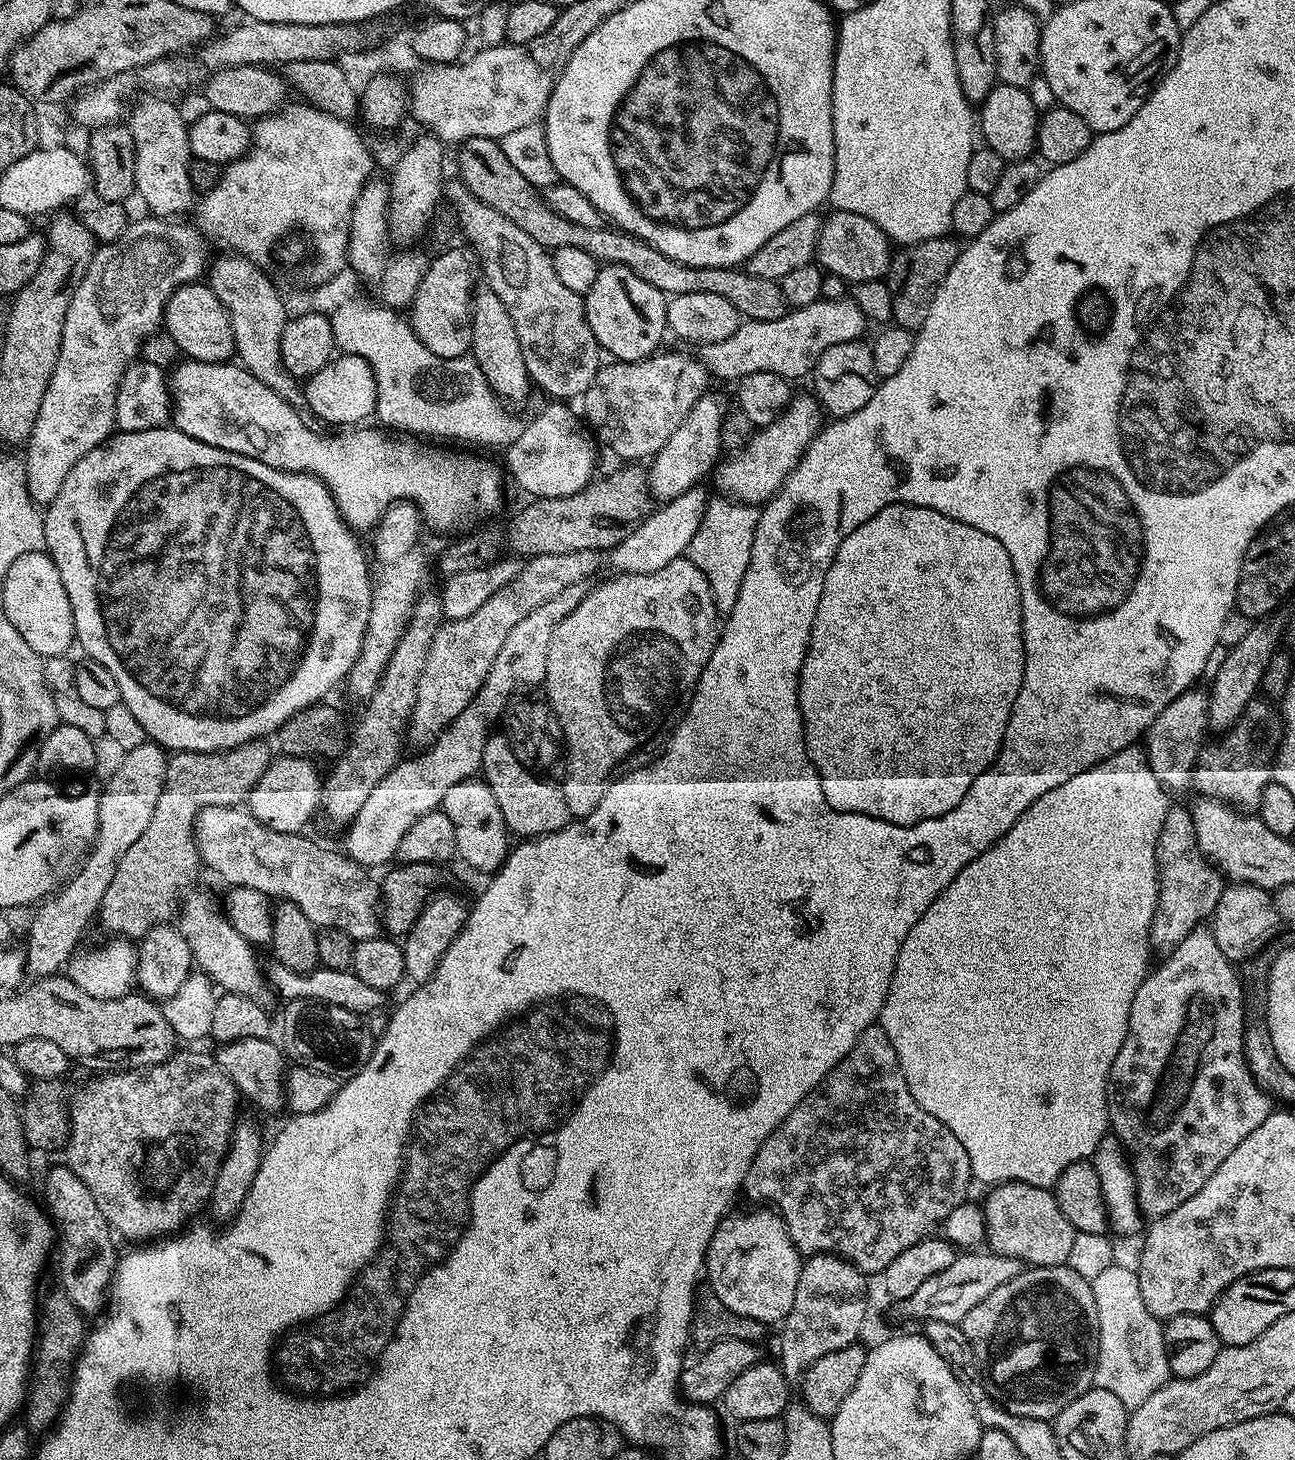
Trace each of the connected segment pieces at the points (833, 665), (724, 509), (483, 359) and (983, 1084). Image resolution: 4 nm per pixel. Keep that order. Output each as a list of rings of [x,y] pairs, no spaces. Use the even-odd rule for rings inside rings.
[[[891,504],[878,510],[874,518],[862,522],[854,534],[844,539],[834,554],[830,570],[826,570],[822,598],[818,598],[818,610],[800,671],[798,698],[804,723],[804,745],[820,775],[826,802],[839,812],[862,814],[891,824],[917,824],[954,810],[954,806],[962,802],[966,790],[970,790],[974,778],[996,761],[1023,681],[1024,619],[1018,582],[1006,546],[1002,546],[998,538],[982,534],[982,530],[974,530],[974,526],[966,526],[966,522],[938,514],[938,510],[913,504]]]
[[[731,498],[719,499],[709,499],[686,556],[698,570],[702,570],[717,613],[726,614],[734,610],[738,590],[742,590],[742,578],[746,578],[746,566],[750,566],[750,550],[754,550],[754,530],[758,526],[760,508]]]
[[[480,286],[472,294],[472,347],[470,355],[482,370],[486,382],[492,387],[497,400],[505,405],[520,404],[528,396],[530,381],[526,362],[522,358],[522,346],[518,346],[518,334],[514,330],[502,298],[487,286]]]
[[[1136,746],[1123,748],[1118,754],[1094,765],[1090,770],[1082,770],[1082,774],[1074,774],[1074,778],[1062,782],[1062,786],[1054,786],[1054,790],[1046,790],[1046,794],[1042,794],[1042,798],[1033,802],[1014,822],[1014,826],[1010,826],[1010,830],[1006,830],[1006,834],[1002,834],[1002,838],[998,838],[998,842],[994,842],[994,846],[987,848],[978,858],[974,858],[974,862],[970,862],[959,872],[954,878],[954,882],[950,882],[950,886],[946,886],[946,890],[942,890],[942,894],[932,903],[930,910],[926,910],[926,914],[922,914],[922,918],[918,918],[918,922],[914,922],[910,934],[906,934],[906,942],[902,942],[902,950],[898,950],[896,969],[888,987],[886,1002],[880,1011],[878,1023],[881,1028],[886,1030],[886,1038],[890,1038],[890,1046],[894,1046],[894,1054],[898,1054],[898,1062],[902,1066],[906,1086],[910,1086],[910,1094],[914,1094],[914,1102],[918,1102],[918,1106],[922,1106],[922,1110],[926,1110],[926,1114],[934,1114],[934,1118],[938,1118],[938,1122],[942,1122],[942,1126],[946,1126],[950,1130],[950,1134],[954,1134],[954,1138],[958,1138],[958,1142],[962,1142],[962,1147],[965,1148],[966,1154],[970,1158],[973,1181],[980,1183],[981,1180],[982,1183],[988,1184],[987,1186],[995,1186],[1004,1184],[1007,1180],[1013,1180],[1014,1182],[1026,1182],[1030,1186],[1051,1189],[1058,1182],[1062,1170],[1066,1170],[1066,1166],[1091,1158],[1096,1153],[1098,1142],[1102,1142],[1102,1138],[1109,1135],[1108,1075],[1110,1066],[1114,1062],[1118,1050],[1122,1050],[1122,1042],[1128,1033],[1130,1006],[1134,1002],[1134,994],[1138,994],[1144,977],[1150,971],[1148,955],[1153,955],[1154,952],[1150,930],[1154,922],[1156,903],[1160,893],[1160,869],[1156,866],[1156,847],[1158,846],[1158,834],[1162,834],[1162,822],[1166,822],[1166,814],[1170,807],[1168,799],[1170,799],[1169,793],[1164,785],[1158,782],[1154,770],[1150,770],[1148,758],[1143,751]]]

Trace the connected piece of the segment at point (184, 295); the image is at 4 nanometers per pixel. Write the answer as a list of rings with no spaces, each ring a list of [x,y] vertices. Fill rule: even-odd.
[[[204,282],[183,284],[172,291],[164,308],[162,328],[170,338],[174,338],[174,342],[178,342],[181,353],[189,360],[223,364],[231,361],[236,351],[230,318],[214,290]]]

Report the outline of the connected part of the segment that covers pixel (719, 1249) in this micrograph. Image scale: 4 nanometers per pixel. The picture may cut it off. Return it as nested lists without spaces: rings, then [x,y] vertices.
[[[760,1206],[756,1212],[748,1212],[745,1216],[729,1214],[714,1230],[714,1238],[710,1238],[706,1257],[706,1280],[710,1283],[710,1291],[719,1298],[734,1314],[742,1314],[746,1318],[754,1318],[766,1326],[779,1325],[790,1314],[790,1306],[794,1306],[794,1290],[798,1290],[798,1274],[802,1257],[800,1251],[788,1233],[783,1218],[775,1211]]]

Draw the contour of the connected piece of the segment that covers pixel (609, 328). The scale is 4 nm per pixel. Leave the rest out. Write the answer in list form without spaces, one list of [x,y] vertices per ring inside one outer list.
[[[600,264],[594,286],[583,293],[586,322],[597,344],[613,361],[634,362],[653,355],[661,347],[660,339],[668,332],[669,297],[654,290],[650,282],[638,278],[634,270],[621,264]]]

